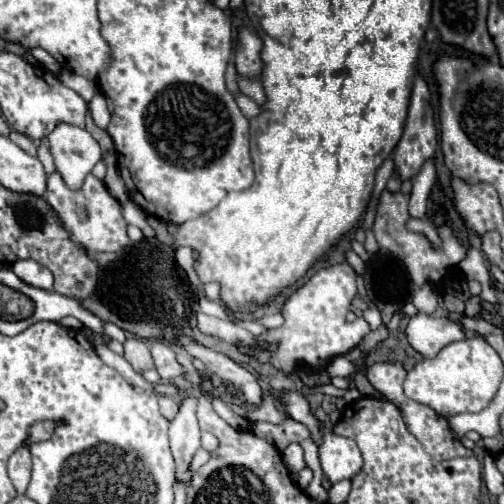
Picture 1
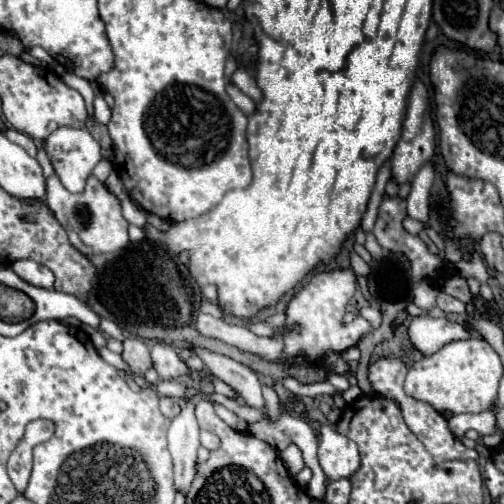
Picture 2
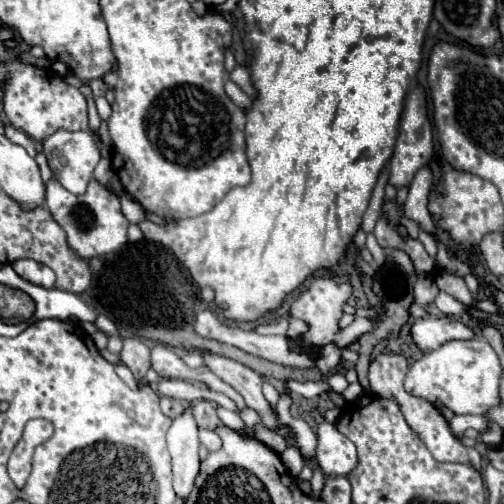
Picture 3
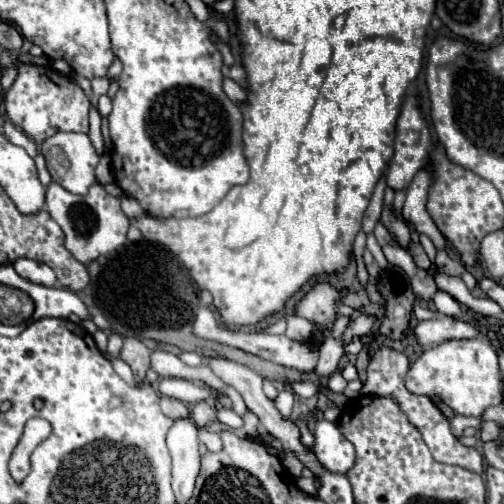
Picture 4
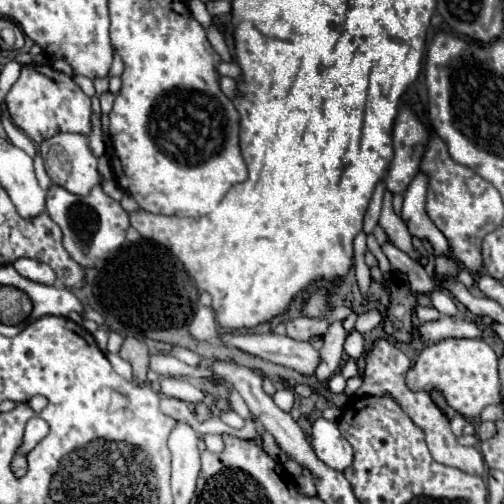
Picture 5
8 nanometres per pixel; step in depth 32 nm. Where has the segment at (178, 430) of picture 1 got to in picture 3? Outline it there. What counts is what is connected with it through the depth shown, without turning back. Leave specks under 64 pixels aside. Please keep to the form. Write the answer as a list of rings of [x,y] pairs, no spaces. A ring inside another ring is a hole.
[[[192,410],[178,418],[174,418],[168,430],[168,452],[172,456],[172,472],[174,472],[174,492],[178,498],[186,500],[194,488],[194,480],[200,470],[198,458],[198,426],[194,422]]]

